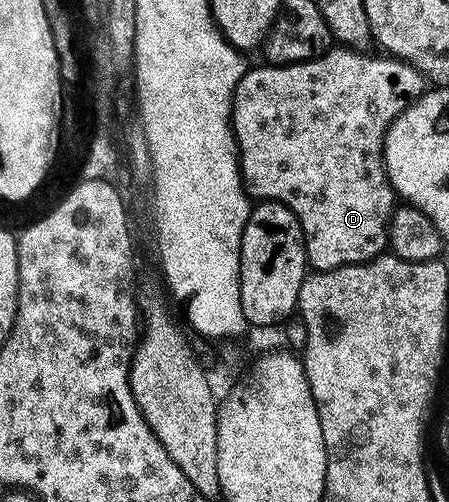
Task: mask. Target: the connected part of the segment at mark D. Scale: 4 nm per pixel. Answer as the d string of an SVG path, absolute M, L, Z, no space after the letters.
M337 50L330 58L317 64L307 64L305 68L291 68L288 71L277 71L275 74L256 74L243 88L239 101L239 126L242 129L242 140L246 145L246 172L250 177L253 189L265 201L286 206L302 230L306 242L308 262L313 269L327 270L343 264L357 264L377 255L381 251L384 236L384 220L387 218L390 205L388 184L380 169L380 140L384 137L389 122L399 114L406 103L404 84L392 68L377 66L353 51Z

